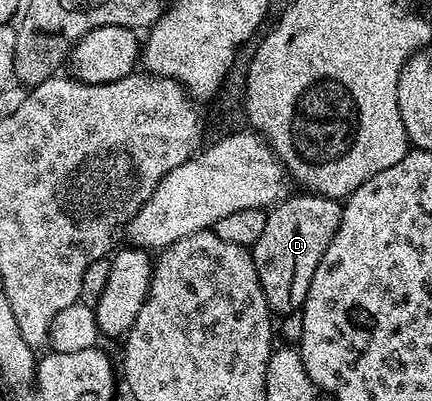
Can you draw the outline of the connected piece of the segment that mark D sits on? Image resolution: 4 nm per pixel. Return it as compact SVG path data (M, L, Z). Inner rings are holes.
M298 192L298 195L287 196L267 213L264 220L264 233L252 247L256 276L260 276L260 288L268 300L271 311L275 315L285 316L301 311L304 300L308 296L308 288L312 284L312 276L316 272L316 264L320 264L320 256L324 256L324 248L336 236L336 228L340 228L340 216L343 203L336 198L313 192Z

